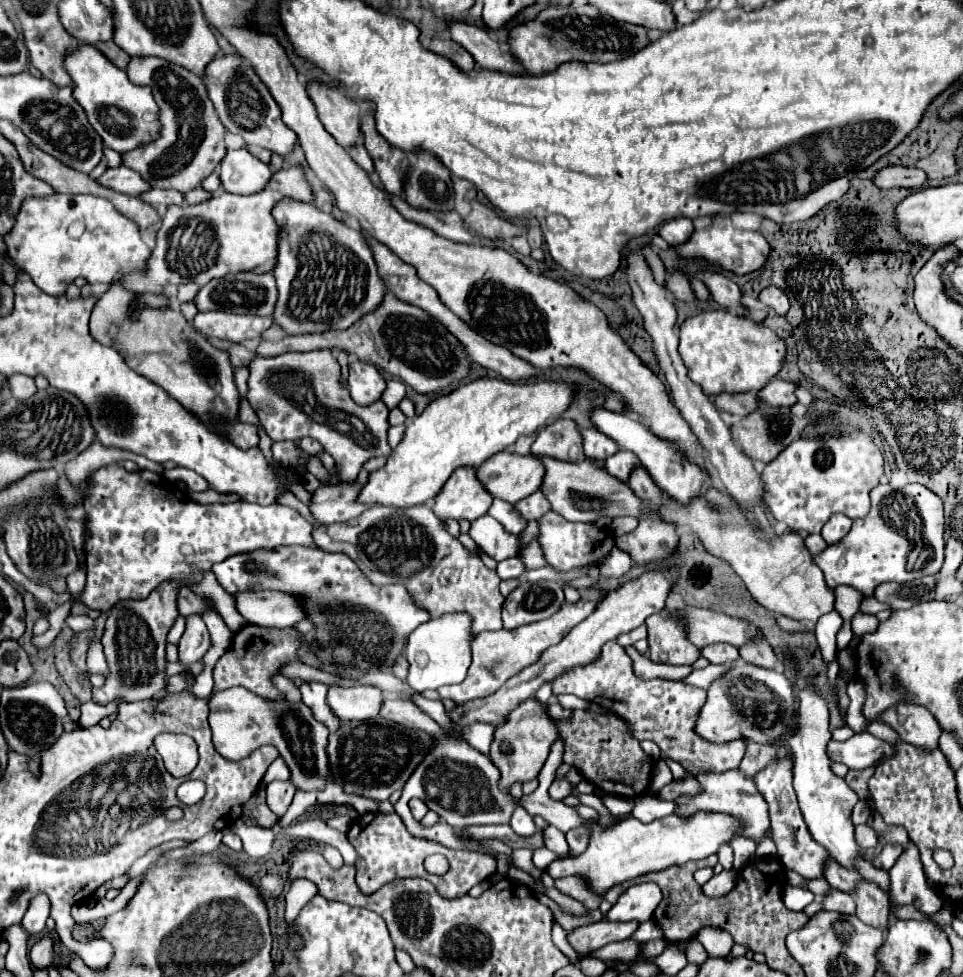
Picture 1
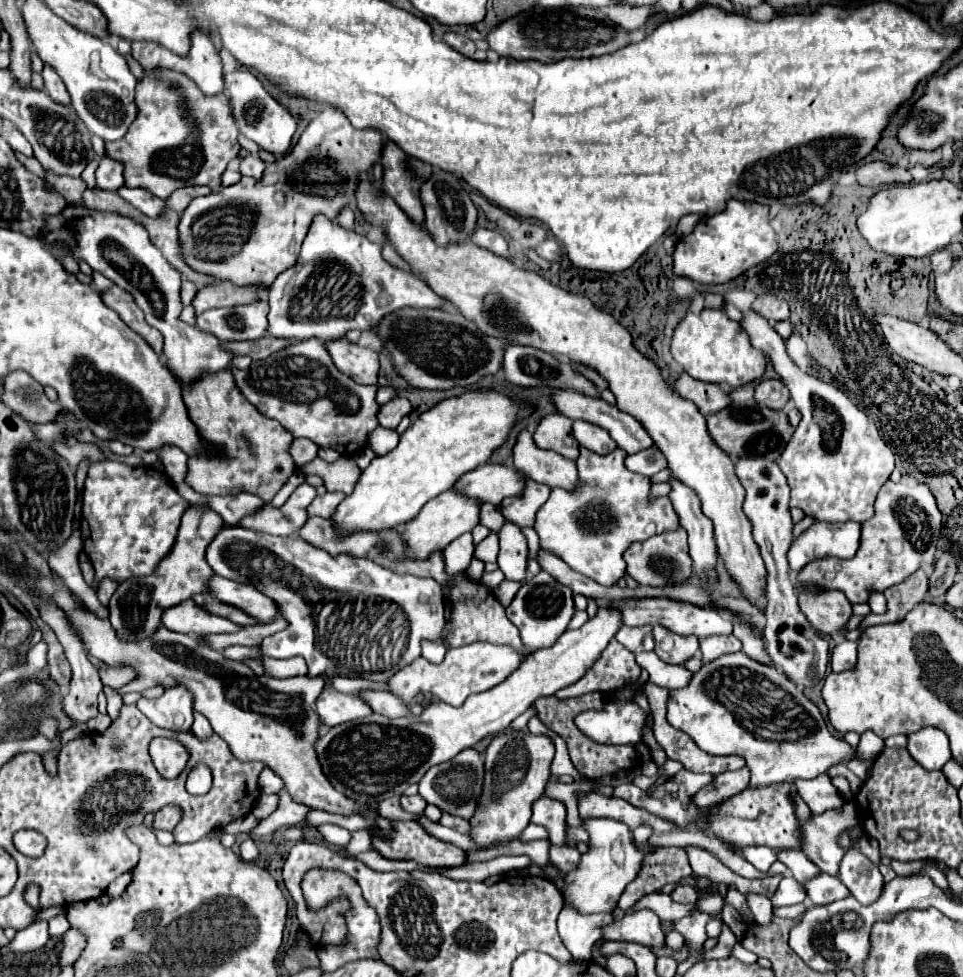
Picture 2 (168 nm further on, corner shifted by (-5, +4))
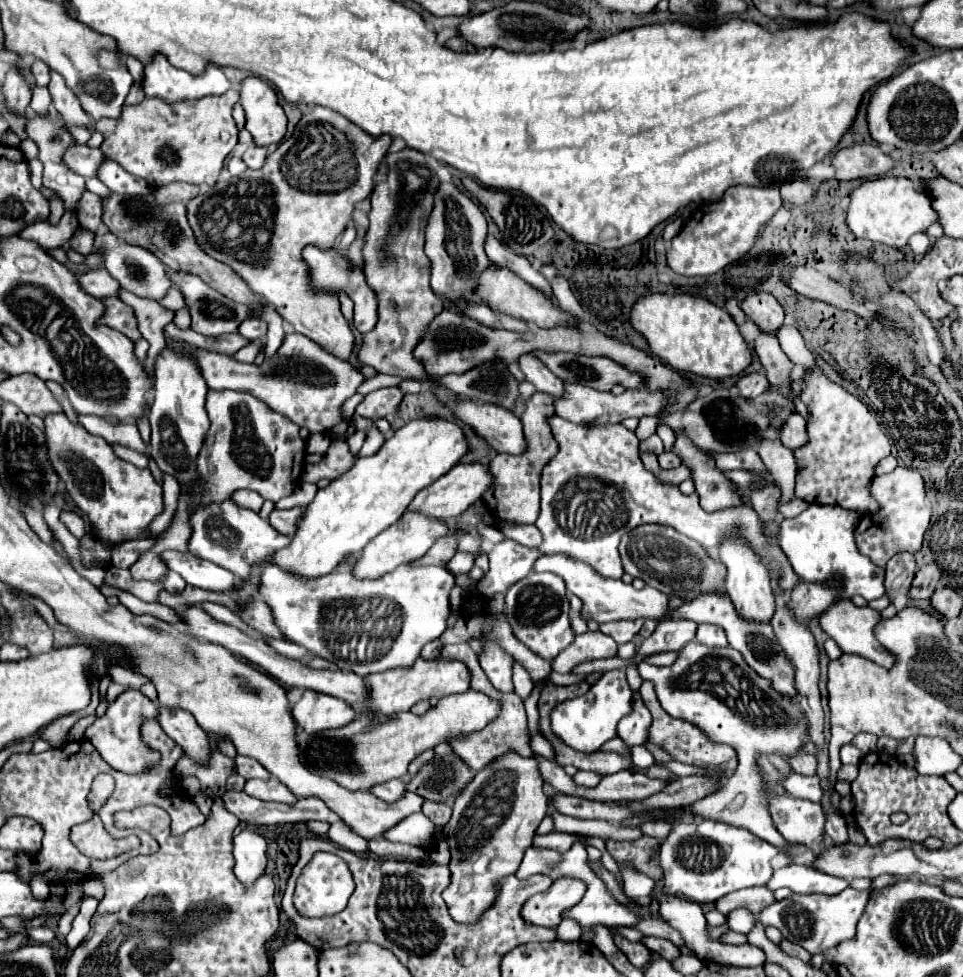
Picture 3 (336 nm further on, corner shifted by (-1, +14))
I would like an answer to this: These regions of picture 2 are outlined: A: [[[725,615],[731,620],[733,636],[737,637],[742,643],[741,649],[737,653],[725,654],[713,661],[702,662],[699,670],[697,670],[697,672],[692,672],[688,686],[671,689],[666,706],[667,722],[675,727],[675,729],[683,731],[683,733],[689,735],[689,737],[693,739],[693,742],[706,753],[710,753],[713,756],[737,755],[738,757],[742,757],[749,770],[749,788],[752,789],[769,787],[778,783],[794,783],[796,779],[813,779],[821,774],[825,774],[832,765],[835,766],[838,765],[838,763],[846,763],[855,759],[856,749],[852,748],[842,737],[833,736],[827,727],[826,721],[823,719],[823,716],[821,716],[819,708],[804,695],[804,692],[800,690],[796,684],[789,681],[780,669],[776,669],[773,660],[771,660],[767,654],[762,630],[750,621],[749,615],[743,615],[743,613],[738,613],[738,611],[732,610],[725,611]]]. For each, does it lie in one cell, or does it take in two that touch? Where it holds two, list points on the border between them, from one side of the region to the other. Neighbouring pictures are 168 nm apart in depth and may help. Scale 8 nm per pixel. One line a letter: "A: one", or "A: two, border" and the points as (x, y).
A: two, border (739, 650), (758, 662), (774, 666)

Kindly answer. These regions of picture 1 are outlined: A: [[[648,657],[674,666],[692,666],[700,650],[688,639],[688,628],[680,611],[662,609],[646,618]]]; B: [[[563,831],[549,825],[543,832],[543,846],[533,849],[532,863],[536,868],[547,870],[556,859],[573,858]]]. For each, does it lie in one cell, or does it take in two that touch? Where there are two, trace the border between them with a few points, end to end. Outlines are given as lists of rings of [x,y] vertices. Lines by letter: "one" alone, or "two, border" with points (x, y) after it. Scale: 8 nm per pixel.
A: one
B: two, border (543, 846), (545, 845), (561, 855), (566, 851), (568, 852)

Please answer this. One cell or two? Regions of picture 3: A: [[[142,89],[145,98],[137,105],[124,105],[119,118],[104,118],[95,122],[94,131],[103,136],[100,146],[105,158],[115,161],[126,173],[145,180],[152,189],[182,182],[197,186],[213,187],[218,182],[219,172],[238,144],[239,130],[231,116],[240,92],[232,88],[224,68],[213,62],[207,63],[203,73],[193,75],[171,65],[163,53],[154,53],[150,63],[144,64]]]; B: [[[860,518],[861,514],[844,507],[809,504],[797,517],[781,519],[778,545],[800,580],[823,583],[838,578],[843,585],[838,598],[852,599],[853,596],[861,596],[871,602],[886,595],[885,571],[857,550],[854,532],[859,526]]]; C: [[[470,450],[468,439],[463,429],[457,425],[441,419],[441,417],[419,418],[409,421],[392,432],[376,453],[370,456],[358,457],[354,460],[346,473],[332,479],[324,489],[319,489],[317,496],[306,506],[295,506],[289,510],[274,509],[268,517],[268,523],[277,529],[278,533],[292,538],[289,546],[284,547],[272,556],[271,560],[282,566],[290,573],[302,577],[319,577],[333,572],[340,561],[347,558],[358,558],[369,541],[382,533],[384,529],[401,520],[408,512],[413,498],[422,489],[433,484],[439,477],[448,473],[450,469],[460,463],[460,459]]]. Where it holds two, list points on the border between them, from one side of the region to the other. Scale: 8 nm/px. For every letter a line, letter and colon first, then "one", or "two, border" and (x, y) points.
A: two, border (231, 88), (221, 94), (208, 94), (173, 102), (165, 101), (158, 96), (146, 96)
B: one
C: two, border (306, 506), (303, 515), (298, 520), (296, 531), (292, 537)

